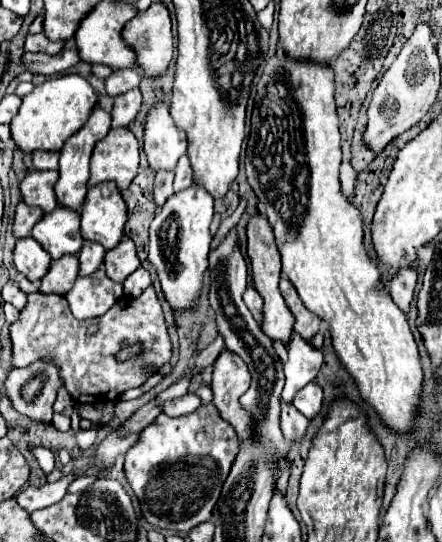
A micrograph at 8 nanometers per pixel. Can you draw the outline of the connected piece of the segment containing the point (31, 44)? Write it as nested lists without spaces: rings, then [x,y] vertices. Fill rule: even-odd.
[[[44,33],[26,35],[26,47],[24,47],[24,51],[28,51],[28,53],[48,53],[48,55],[56,55],[60,49],[62,49],[62,43],[46,39]]]

